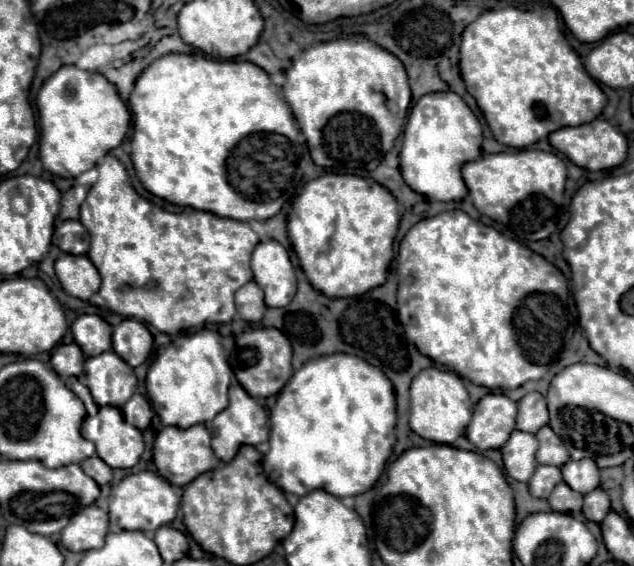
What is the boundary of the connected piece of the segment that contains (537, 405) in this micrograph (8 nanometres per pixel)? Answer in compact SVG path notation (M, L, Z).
M529 392L519 402L519 416L517 416L517 430L535 434L541 426L549 422L547 402L539 392Z

